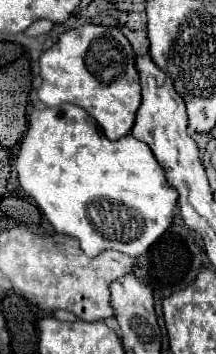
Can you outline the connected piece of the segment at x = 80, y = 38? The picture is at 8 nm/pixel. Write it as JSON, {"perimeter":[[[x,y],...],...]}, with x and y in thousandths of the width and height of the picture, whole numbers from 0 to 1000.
{"perimeter":[[[403,65],[301,88],[273,99],[264,121],[190,155],[181,178],[199,240],[181,246],[171,274],[218,302],[292,291],[384,302],[514,398],[560,393],[606,370],[625,319],[653,297],[653,234],[625,144],[560,82]]]}

